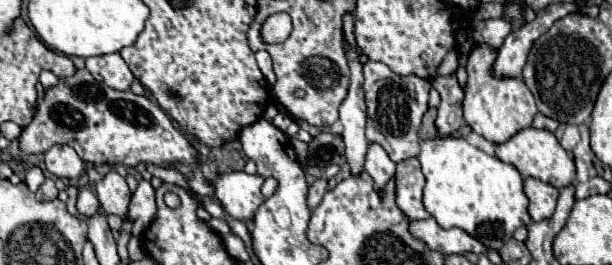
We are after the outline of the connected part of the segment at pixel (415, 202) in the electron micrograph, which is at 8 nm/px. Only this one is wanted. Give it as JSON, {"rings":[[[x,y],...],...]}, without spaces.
{"rings":[[[405,159],[405,163],[397,163],[397,205],[399,209],[413,219],[429,219],[431,215],[423,207],[423,187],[425,175],[421,173],[419,161]]]}

